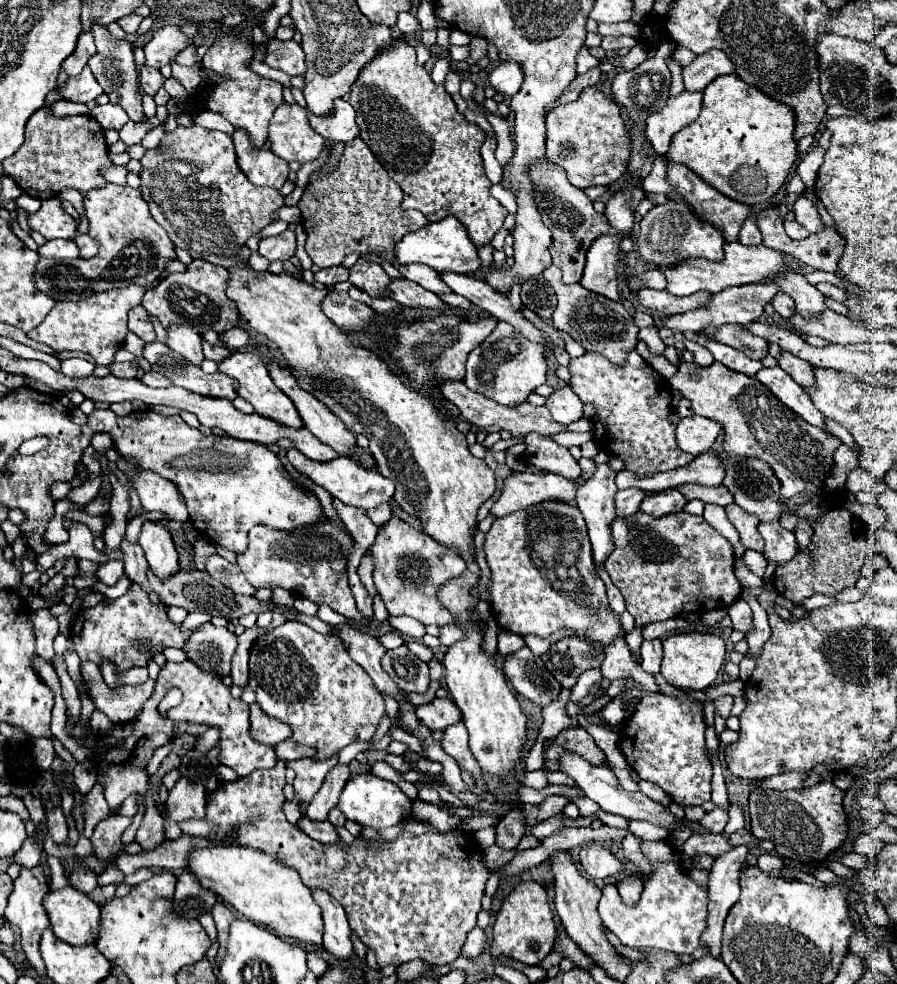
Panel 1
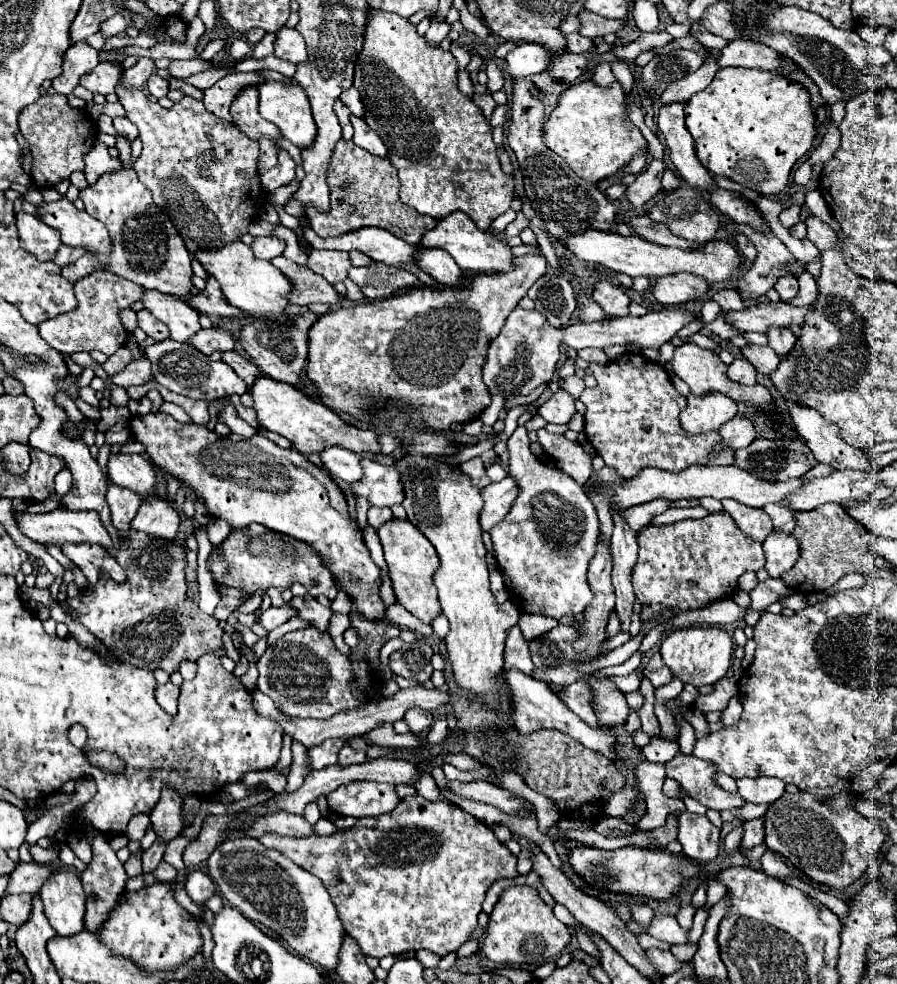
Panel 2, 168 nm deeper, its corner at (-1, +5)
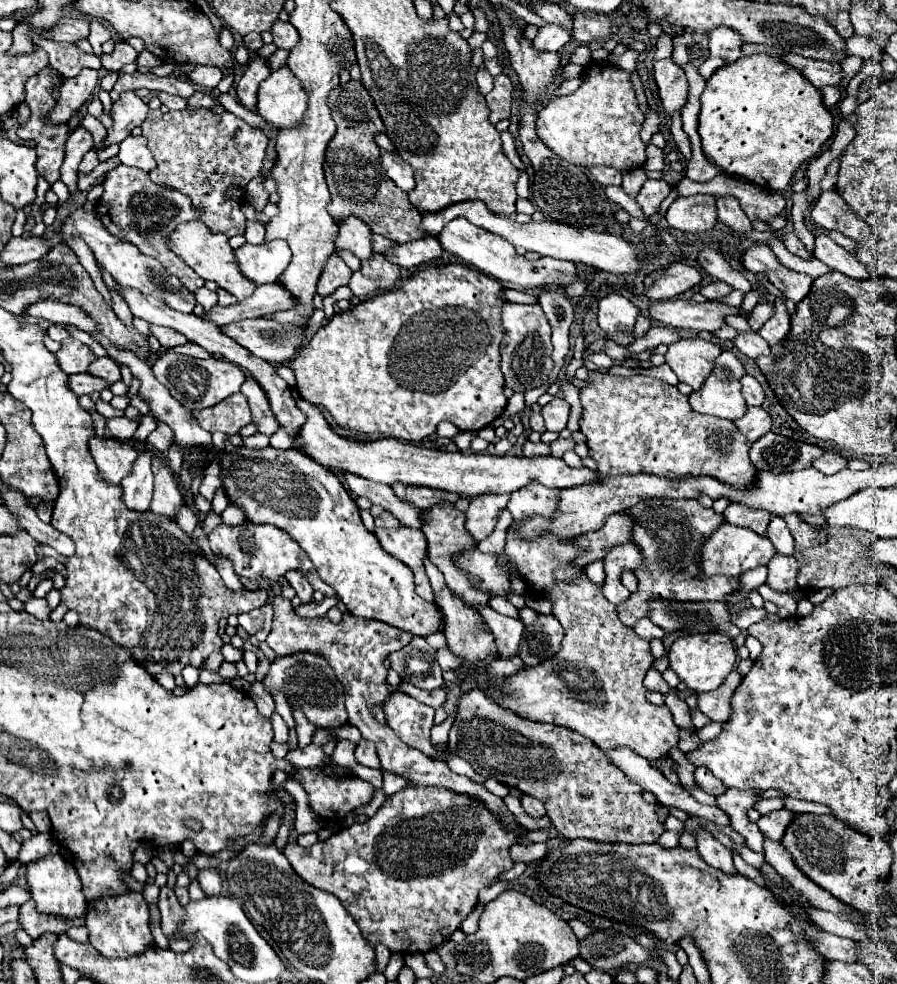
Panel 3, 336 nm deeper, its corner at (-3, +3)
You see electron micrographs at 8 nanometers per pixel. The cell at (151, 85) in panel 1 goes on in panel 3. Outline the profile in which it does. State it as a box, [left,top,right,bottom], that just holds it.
[157,91,187,109]

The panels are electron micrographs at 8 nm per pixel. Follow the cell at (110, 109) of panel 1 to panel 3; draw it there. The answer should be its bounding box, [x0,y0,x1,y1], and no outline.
[119,135,155,173]

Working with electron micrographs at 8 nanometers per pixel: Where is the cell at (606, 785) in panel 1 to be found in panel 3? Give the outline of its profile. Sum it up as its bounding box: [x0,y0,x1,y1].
[693,829,735,873]

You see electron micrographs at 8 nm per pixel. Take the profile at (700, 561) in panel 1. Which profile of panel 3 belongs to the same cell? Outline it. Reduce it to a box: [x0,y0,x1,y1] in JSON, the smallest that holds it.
[701,521,775,579]

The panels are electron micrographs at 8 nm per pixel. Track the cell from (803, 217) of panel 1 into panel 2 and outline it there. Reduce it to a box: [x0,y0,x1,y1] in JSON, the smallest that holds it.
[805,215,839,253]

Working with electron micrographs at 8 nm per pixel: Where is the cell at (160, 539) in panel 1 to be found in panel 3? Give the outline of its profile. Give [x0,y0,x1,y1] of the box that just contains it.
[151,459,183,521]

